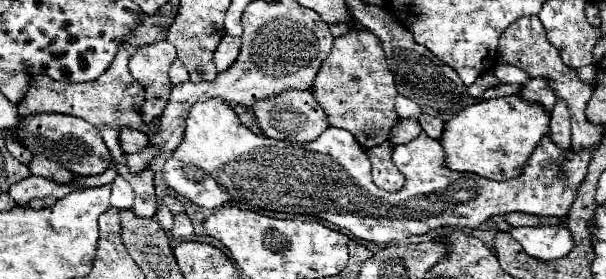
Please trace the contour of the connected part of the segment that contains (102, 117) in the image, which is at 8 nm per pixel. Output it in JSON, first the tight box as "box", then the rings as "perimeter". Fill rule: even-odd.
{"box":[18,48,144,160],"perimeter":[[[120,48],[106,74],[102,74],[94,82],[84,82],[84,84],[64,84],[48,76],[34,76],[24,100],[18,104],[18,114],[26,116],[36,112],[60,112],[60,114],[84,118],[86,122],[90,122],[100,130],[114,160],[114,154],[124,154],[120,148],[120,130],[144,128],[144,120],[140,118],[140,110],[138,110],[140,106],[144,106],[144,88],[136,84],[136,80],[132,78],[128,70],[128,60],[130,60],[128,50]]]}

